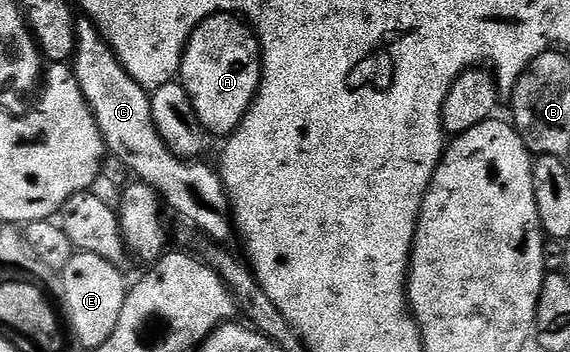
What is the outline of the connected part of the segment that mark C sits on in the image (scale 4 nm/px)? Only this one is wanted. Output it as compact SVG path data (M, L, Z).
M89 19L77 21L77 52L71 61L74 75L79 79L79 87L91 107L97 120L99 131L105 140L105 148L114 157L118 157L126 165L128 172L144 184L152 186L160 194L164 204L169 205L181 217L186 217L193 225L198 225L213 243L229 243L234 240L235 230L231 220L229 196L220 172L209 165L204 165L201 159L186 159L171 151L167 143L159 135L155 127L155 119L151 115L150 94L141 84L131 77L129 72L121 66L121 60L113 50L112 45L101 34L101 30Z

